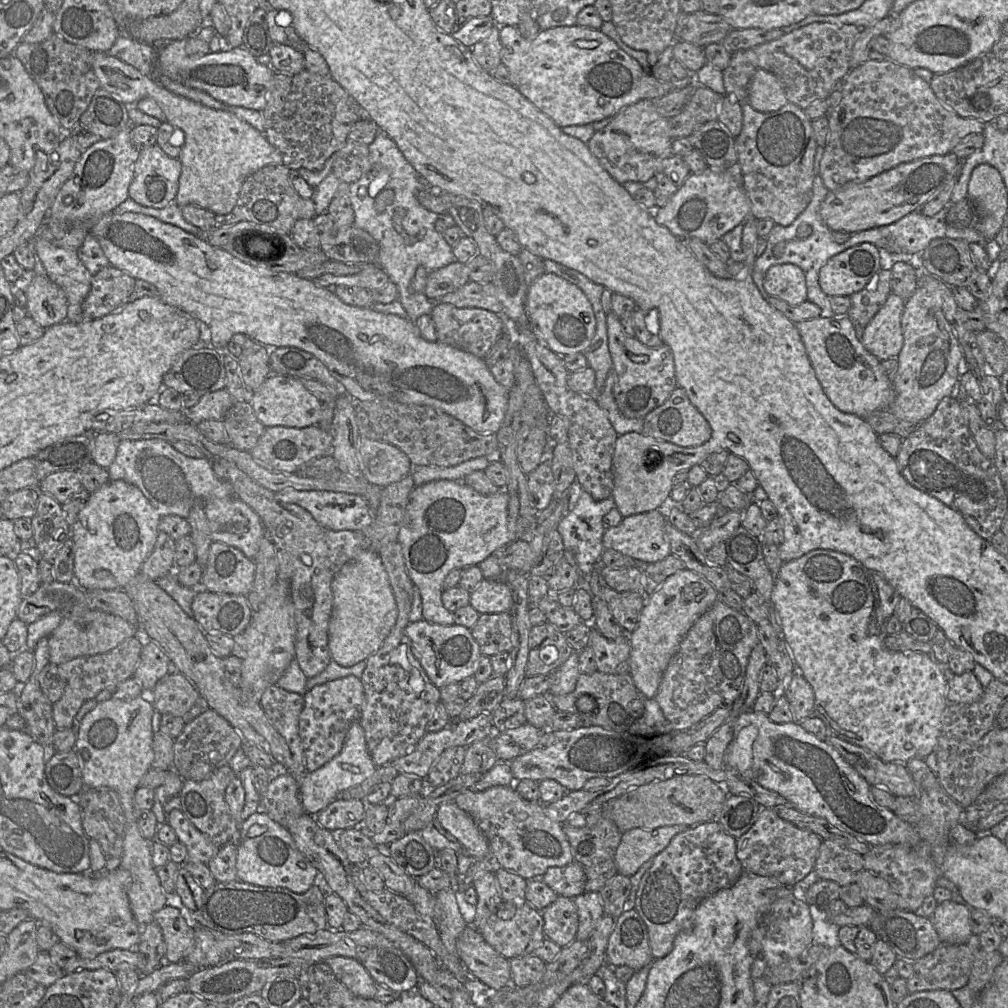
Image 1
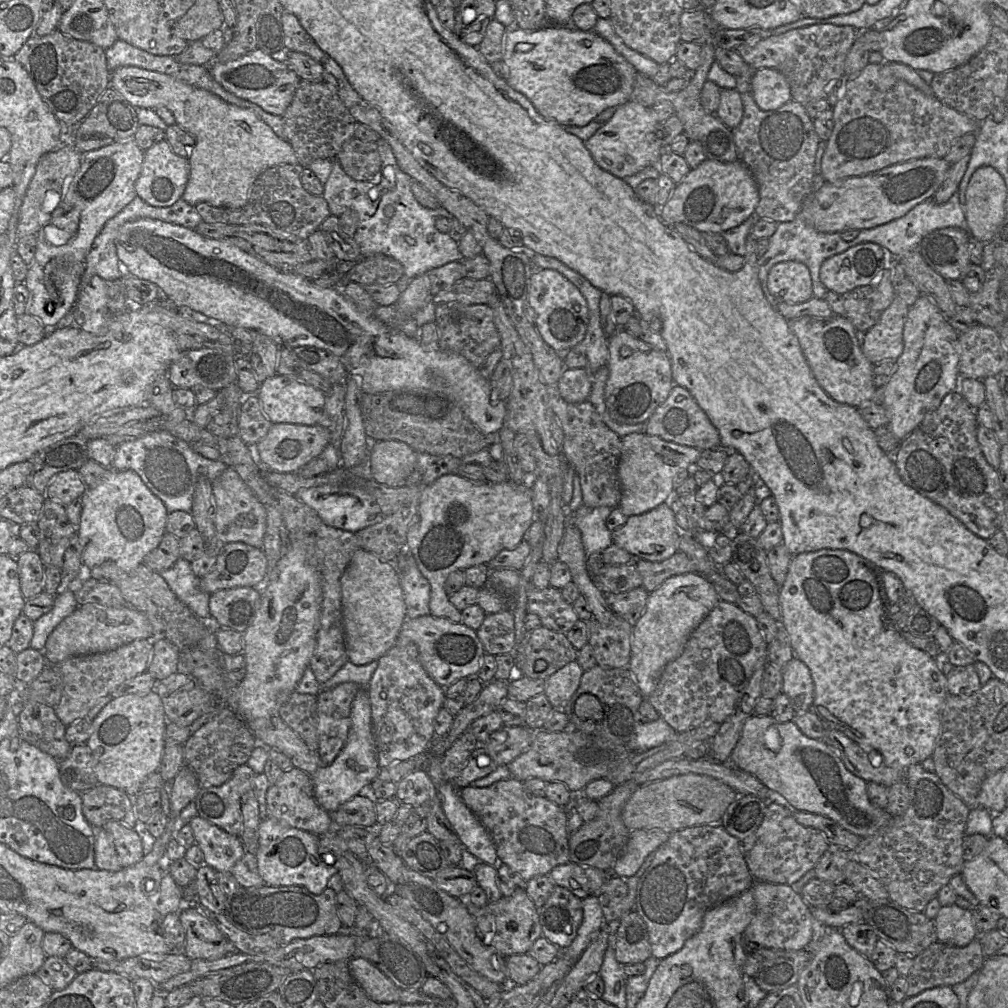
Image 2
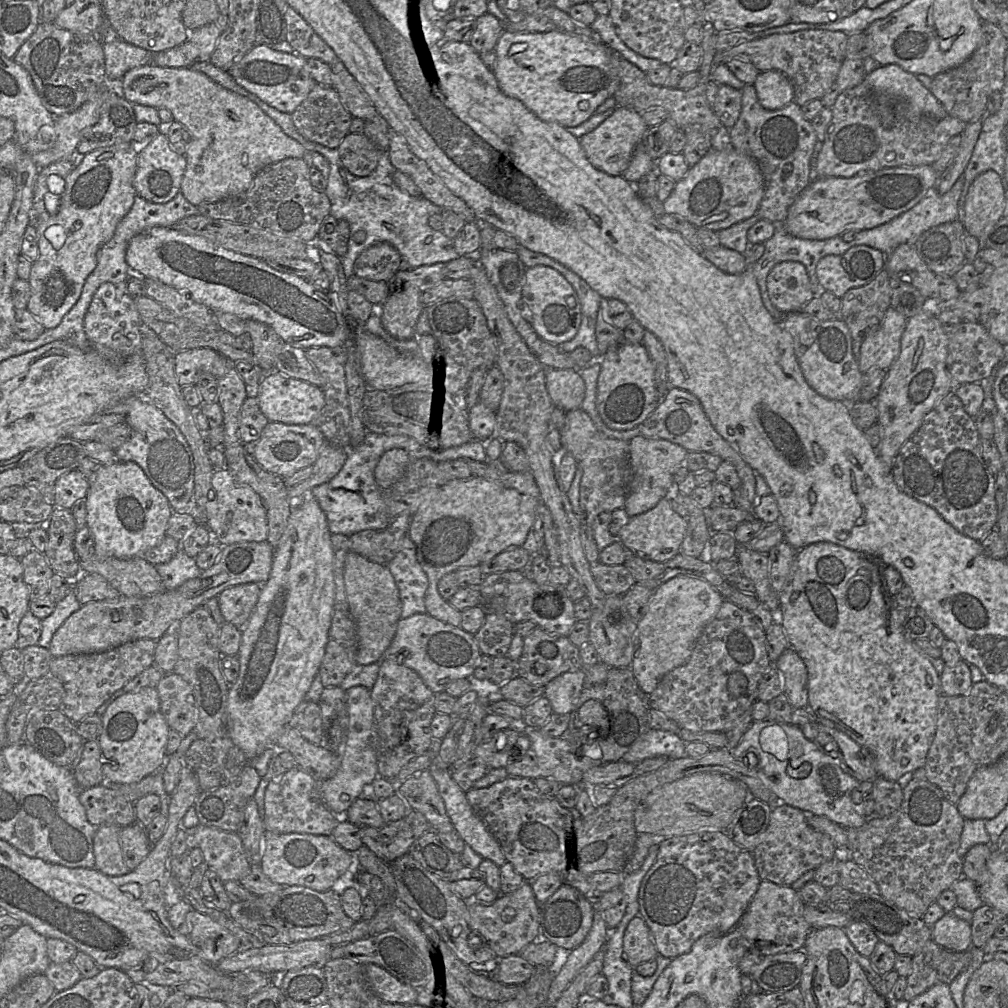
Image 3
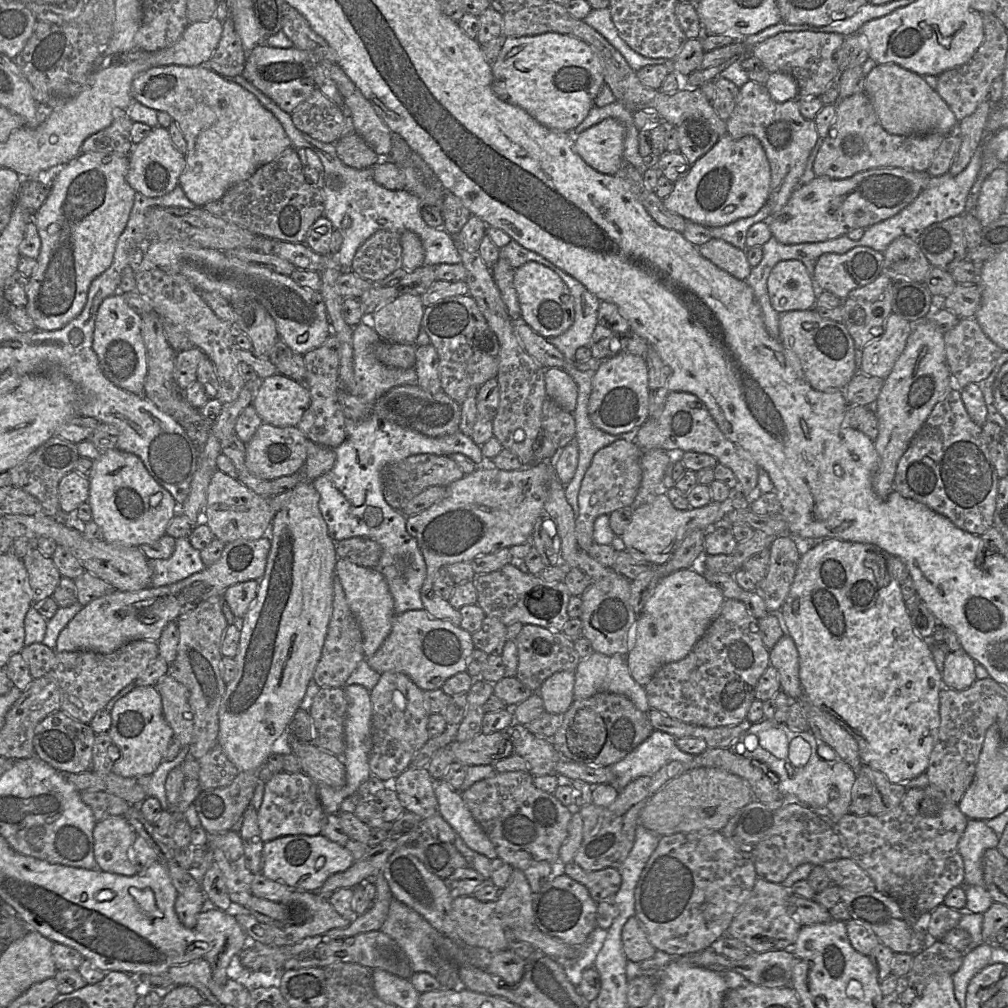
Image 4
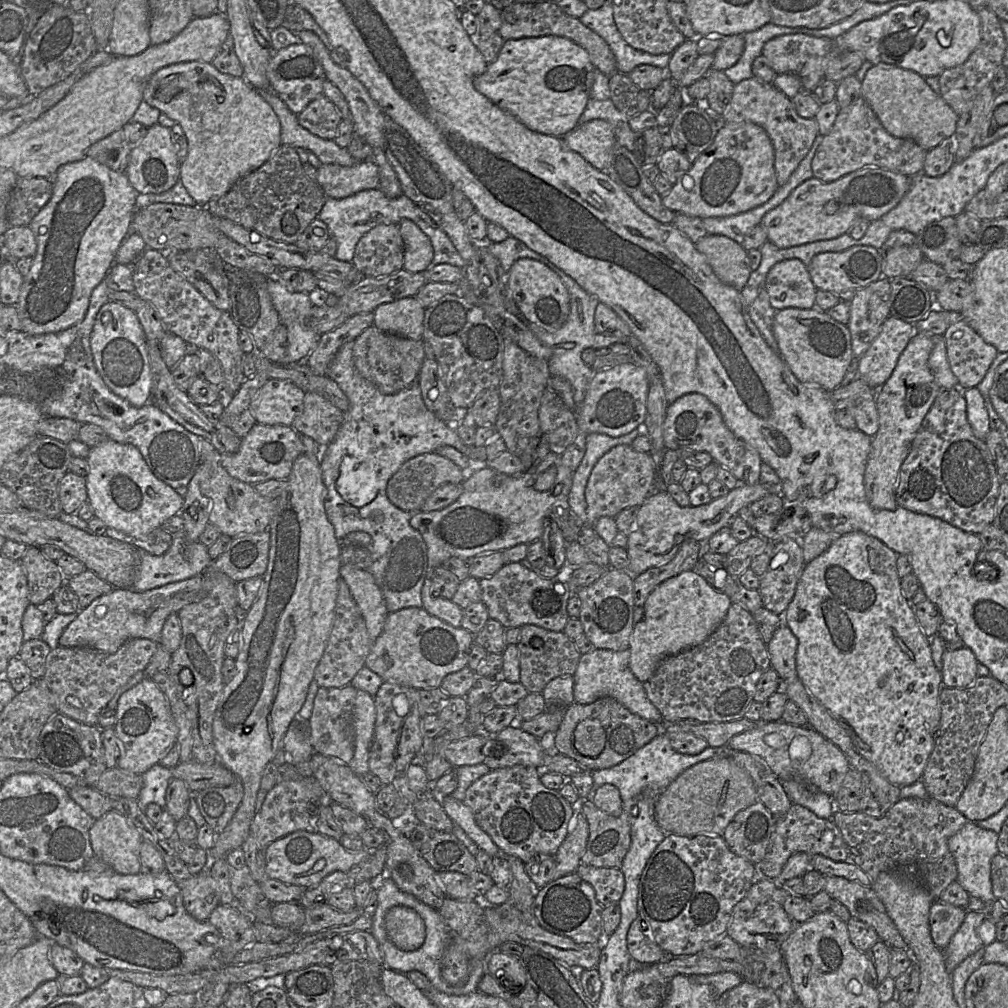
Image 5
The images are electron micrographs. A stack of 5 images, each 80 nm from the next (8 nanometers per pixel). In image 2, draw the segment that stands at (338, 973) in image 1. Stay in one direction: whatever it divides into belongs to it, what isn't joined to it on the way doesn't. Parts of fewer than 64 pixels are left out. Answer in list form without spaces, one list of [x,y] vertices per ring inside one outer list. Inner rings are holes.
[[[352,957],[347,965],[354,980],[367,996],[379,1003],[398,1002],[400,990],[378,968],[363,958]]]

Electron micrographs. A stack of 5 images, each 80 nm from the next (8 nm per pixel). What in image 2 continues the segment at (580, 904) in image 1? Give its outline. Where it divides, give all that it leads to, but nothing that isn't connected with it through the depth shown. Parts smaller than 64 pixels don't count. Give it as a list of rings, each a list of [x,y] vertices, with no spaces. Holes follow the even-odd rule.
[[[590,895],[582,899],[583,920],[577,935],[570,946],[561,948],[557,957],[576,962],[584,950],[595,940],[599,932],[607,925],[598,896]]]

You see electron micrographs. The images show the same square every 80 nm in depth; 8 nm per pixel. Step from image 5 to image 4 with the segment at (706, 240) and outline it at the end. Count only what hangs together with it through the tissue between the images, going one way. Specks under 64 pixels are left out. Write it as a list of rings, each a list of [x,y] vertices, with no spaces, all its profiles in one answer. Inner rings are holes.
[[[712,238],[698,247],[699,253],[718,268],[739,280],[746,280],[752,267],[749,265],[746,250],[718,238]]]

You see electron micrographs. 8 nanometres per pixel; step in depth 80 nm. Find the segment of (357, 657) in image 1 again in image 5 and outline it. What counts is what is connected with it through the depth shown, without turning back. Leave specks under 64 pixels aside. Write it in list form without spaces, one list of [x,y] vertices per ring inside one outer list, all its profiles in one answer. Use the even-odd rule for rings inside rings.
[[[342,564],[340,577],[349,586],[367,626],[369,636],[374,641],[382,633],[389,614],[382,591],[374,576],[367,569]]]

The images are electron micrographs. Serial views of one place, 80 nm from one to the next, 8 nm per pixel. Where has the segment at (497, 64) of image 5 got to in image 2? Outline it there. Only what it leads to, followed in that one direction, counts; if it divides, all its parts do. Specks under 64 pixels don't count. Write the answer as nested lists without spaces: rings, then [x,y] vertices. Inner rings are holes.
[[[549,25],[537,30],[527,31],[517,27],[508,28],[504,35],[504,50],[502,61],[508,69],[507,84],[514,90],[523,94],[546,119],[554,120],[562,127],[577,126],[583,127],[592,122],[601,112],[610,107],[619,107],[630,101],[634,80],[638,71],[630,64],[615,48],[595,31],[581,31],[572,26]]]

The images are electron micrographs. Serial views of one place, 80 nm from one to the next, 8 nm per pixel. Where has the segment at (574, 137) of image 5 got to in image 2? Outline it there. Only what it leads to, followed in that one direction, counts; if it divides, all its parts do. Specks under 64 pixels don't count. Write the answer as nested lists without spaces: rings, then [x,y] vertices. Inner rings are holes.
[[[628,101],[584,142],[597,165],[615,177],[625,179],[648,166],[658,166],[664,146],[657,136],[661,123],[654,109]]]

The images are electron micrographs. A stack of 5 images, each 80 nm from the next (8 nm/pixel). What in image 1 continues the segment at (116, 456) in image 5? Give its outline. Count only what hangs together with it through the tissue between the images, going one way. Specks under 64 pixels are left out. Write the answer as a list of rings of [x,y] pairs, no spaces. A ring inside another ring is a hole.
[[[109,480],[93,493],[71,526],[71,539],[74,543],[74,576],[76,584],[84,590],[123,589],[140,572],[144,561],[152,553],[161,515],[152,506],[142,491],[124,480]]]

